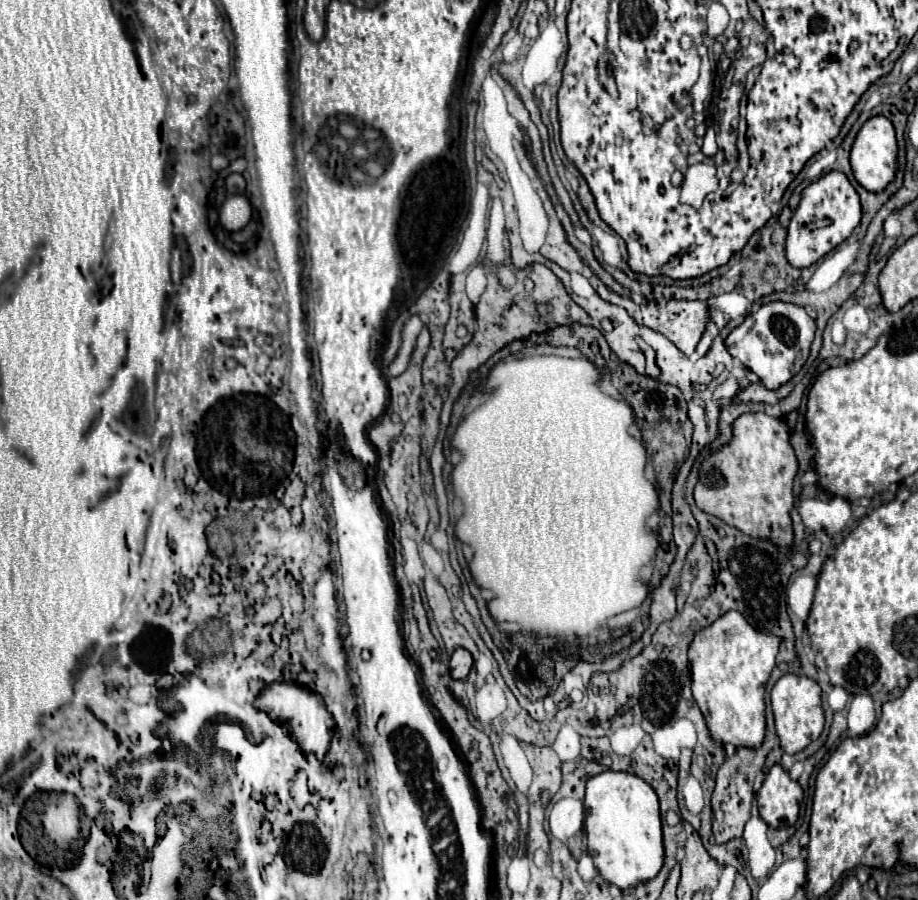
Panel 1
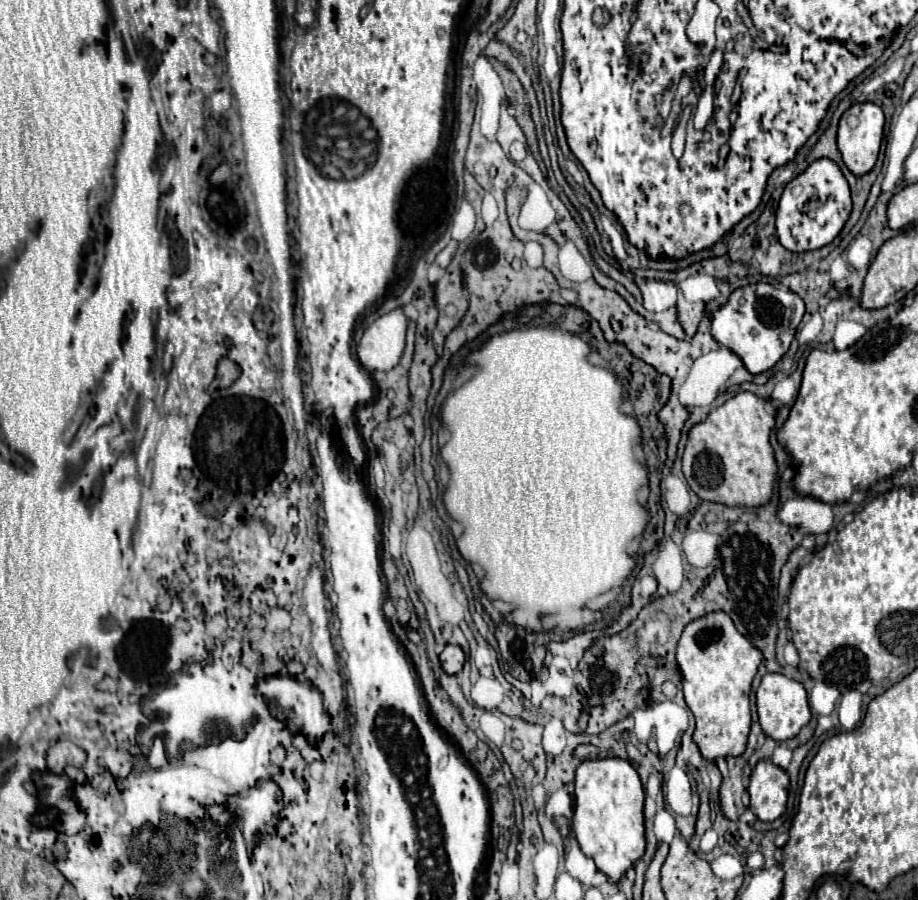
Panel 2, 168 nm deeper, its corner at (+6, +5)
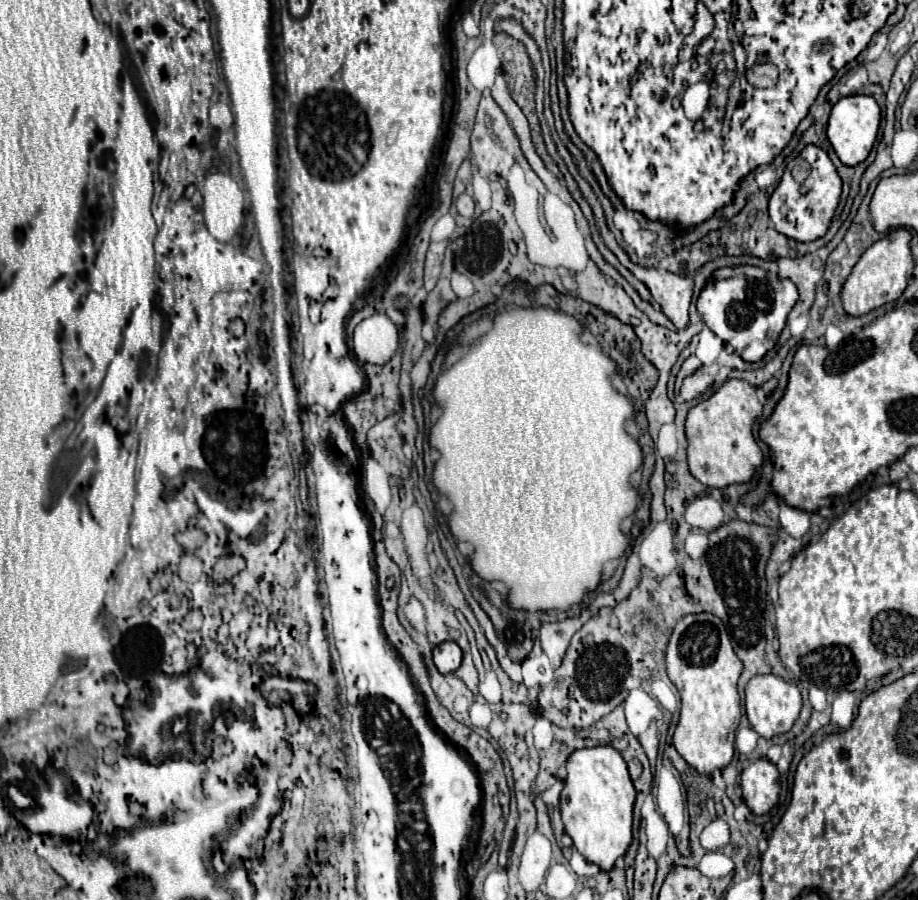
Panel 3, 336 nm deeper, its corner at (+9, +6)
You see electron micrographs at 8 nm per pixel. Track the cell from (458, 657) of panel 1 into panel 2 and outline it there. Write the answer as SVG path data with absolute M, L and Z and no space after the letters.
M447 645L443 649L443 653L439 655L441 659L441 667L445 669L447 675L455 675L463 669L463 663L465 663L465 655L463 655L463 649L459 645Z

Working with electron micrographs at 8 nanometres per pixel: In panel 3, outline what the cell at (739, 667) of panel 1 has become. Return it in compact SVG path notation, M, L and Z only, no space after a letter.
M714 614L684 616L666 648L668 676L680 692L682 710L674 732L674 746L680 756L698 772L712 774L730 764L734 756L736 728L742 718L738 678L742 660L736 656L722 620Z

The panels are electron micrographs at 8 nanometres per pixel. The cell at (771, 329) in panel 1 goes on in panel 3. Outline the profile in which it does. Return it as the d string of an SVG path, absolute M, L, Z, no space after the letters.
M736 266L716 270L702 290L696 306L704 324L730 344L744 362L758 362L776 346L796 302L798 290L790 280L772 278L766 270L756 266Z

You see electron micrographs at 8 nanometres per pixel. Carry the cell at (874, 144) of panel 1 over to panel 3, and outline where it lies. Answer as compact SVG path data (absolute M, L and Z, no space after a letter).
M846 96L832 106L828 122L828 140L846 166L858 166L864 162L876 142L880 128L880 106L872 96Z

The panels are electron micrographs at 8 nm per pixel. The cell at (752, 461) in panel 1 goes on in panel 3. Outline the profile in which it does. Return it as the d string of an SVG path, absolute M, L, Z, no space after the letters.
M728 380L714 396L696 404L686 418L688 470L708 488L726 488L730 484L748 484L762 466L762 450L754 440L752 426L762 416L762 404L744 380Z

